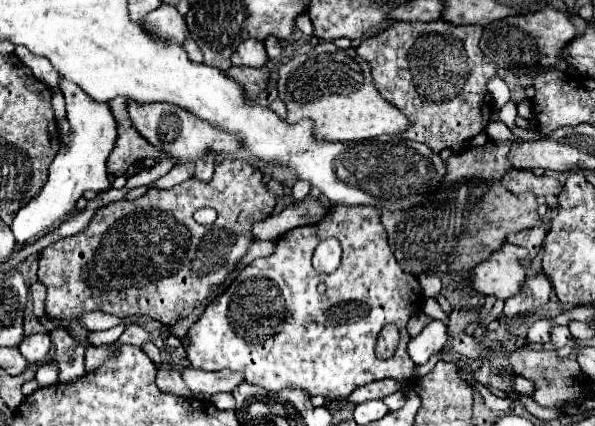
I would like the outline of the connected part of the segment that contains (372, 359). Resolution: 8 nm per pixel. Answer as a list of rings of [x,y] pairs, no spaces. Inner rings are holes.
[[[333,206],[321,222],[285,232],[283,238],[277,240],[275,252],[243,268],[235,282],[207,306],[199,320],[189,328],[191,346],[187,358],[191,366],[209,372],[229,368],[241,372],[247,384],[261,386],[269,392],[301,388],[305,394],[323,396],[325,400],[345,400],[355,388],[373,380],[409,380],[415,364],[407,354],[407,322],[421,308],[425,296],[417,278],[397,266],[379,216],[381,212],[371,208]],[[329,236],[335,236],[341,242],[341,266],[333,274],[319,274],[311,266],[311,256],[315,246]],[[385,324],[395,324],[399,328],[401,342],[393,358],[379,360],[375,356],[375,340]]]

